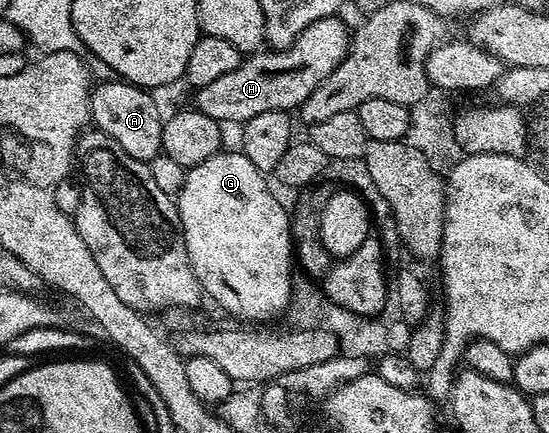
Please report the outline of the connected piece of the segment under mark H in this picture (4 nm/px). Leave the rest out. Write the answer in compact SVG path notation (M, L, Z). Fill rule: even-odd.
M339 17L320 18L306 28L290 46L262 48L241 61L235 72L219 76L210 86L196 91L196 109L216 122L243 124L259 112L296 111L321 81L330 76L350 50L351 30Z

